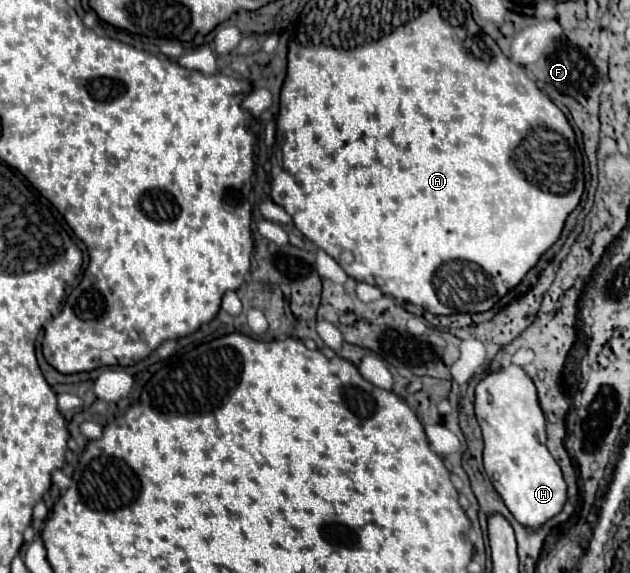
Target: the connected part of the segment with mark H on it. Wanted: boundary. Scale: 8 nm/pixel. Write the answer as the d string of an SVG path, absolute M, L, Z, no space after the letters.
M518 364L502 366L500 370L488 374L476 386L476 418L484 436L484 468L490 476L496 492L502 496L504 504L510 508L520 524L538 528L544 520L550 520L560 512L566 502L566 482L562 478L560 466L546 448L546 420L538 402L538 390L532 378Z

